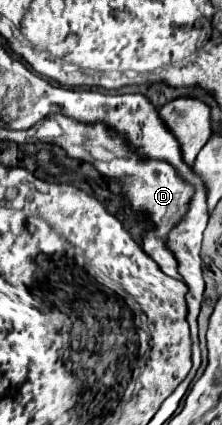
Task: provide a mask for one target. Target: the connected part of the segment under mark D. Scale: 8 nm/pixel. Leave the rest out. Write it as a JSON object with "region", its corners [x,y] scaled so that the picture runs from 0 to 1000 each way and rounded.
{"region":[[[257,271],[257,285],[284,304],[284,318],[266,327],[221,329],[221,336],[252,344],[275,341],[311,369],[401,379],[464,412],[491,412],[491,416],[518,416],[545,426],[554,449],[590,473],[590,487],[608,496],[653,496],[680,511],[680,534],[644,553],[644,591],[680,609],[698,609],[698,619],[761,652],[824,661],[806,647],[797,609],[779,605],[779,591],[752,581],[752,553],[806,520],[824,520],[833,501],[851,496],[851,478],[869,468],[878,440],[851,426],[833,426],[779,388],[716,379],[716,374],[635,369],[635,360],[536,308],[509,308],[473,289],[365,289],[365,285],[311,280],[293,271]]]}

